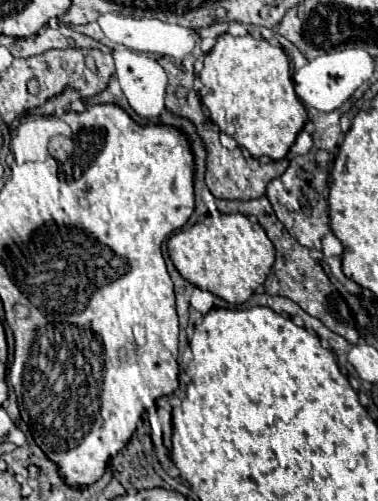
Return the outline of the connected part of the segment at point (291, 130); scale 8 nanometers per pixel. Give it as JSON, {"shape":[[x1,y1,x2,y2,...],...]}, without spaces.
{"shape":[[223,34,223,36,219,36,213,50,205,54,203,70,199,72,199,80,203,82,199,96,211,112,211,122,215,126,219,126,221,132,235,138,235,142,241,148,247,148,249,154,253,154,255,158,269,156,271,160,283,160,287,156,287,152,291,150,291,146,295,144,297,136,301,134,301,130,309,118,305,106,301,104,301,100,295,94,289,58,287,58,285,50,269,44,265,38,257,40,251,34,245,34,245,36]]}

